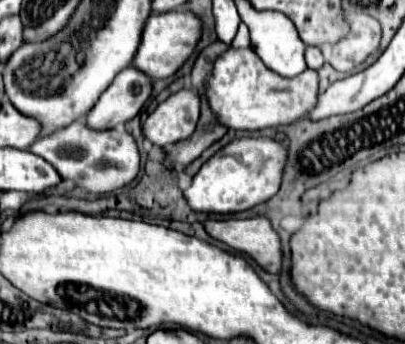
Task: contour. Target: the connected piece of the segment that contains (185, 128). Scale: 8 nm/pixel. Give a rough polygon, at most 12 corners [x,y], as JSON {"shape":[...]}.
{"shape":[[182,88],[142,124],[146,140],[186,140],[200,118],[200,98]]}

